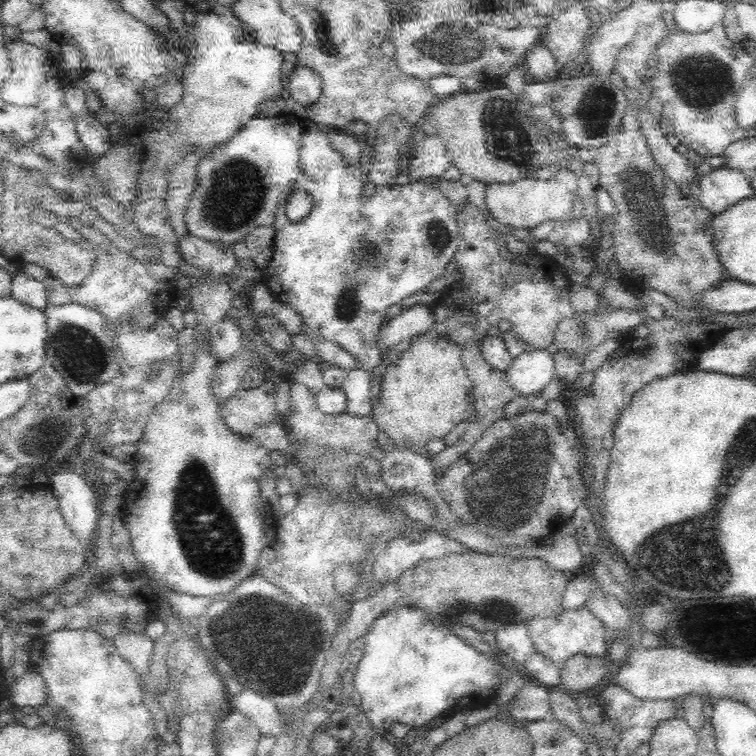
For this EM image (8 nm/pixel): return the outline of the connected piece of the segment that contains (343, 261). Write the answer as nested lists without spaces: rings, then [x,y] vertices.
[[[308,118],[301,121],[306,130],[299,146],[300,176],[289,191],[308,191],[313,196],[312,210],[300,222],[290,222],[284,205],[290,193],[286,190],[281,195],[272,224],[276,231],[271,247],[272,257],[262,269],[261,281],[268,285],[276,303],[287,304],[302,316],[311,334],[345,348],[360,361],[358,367],[372,376],[372,370],[379,366],[384,353],[376,342],[387,320],[386,309],[402,303],[412,294],[428,291],[430,282],[443,276],[447,265],[453,266],[460,249],[458,206],[427,179],[404,185],[376,185],[375,192],[365,196],[362,190],[370,182],[368,174],[350,166],[346,158],[331,147],[325,128]]]

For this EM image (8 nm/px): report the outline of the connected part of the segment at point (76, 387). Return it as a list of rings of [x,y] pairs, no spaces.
[[[70,301],[58,306],[47,304],[43,313],[48,328],[45,340],[46,360],[63,376],[74,398],[85,398],[96,386],[119,377],[124,355],[116,345],[116,326],[99,310]]]

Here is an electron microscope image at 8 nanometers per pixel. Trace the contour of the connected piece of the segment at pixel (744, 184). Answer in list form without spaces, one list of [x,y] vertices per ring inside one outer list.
[[[725,167],[712,170],[707,176],[697,177],[697,199],[712,214],[722,214],[744,198],[755,195],[750,174]]]

